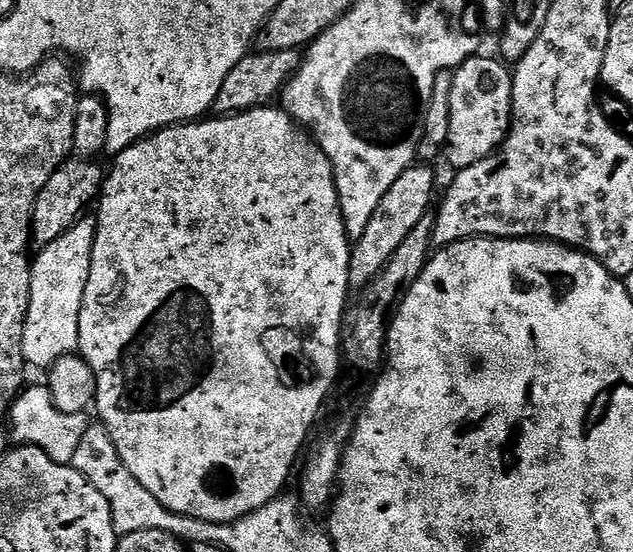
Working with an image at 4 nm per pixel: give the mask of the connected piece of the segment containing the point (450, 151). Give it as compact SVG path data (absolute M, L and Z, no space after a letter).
M497 56L469 57L463 65L453 70L452 95L450 106L452 111L448 122L448 143L444 150L444 161L457 171L472 167L472 163L480 163L480 159L488 159L506 142L510 134L512 115L512 83L511 70Z

